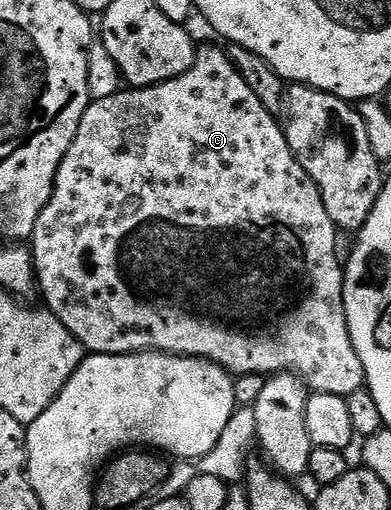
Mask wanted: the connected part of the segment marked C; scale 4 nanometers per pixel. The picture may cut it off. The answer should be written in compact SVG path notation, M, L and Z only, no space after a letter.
M200 47L196 52L196 60L178 77L168 79L165 83L155 83L149 87L132 87L131 89L122 89L114 93L114 97L105 99L92 99L89 102L86 113L82 113L82 121L78 125L78 133L62 161L62 165L56 174L56 184L52 190L50 201L46 209L42 209L42 217L38 217L38 225L34 225L34 233L30 240L30 250L32 253L32 264L36 267L36 281L39 294L44 294L43 306L51 311L70 333L74 333L76 340L84 346L85 352L93 355L134 355L138 351L164 351L167 355L192 355L195 359L208 359L211 363L216 363L224 367L233 376L242 375L263 375L271 377L277 373L291 373L300 376L305 384L313 392L334 393L335 395L348 396L350 393L361 390L365 386L364 370L362 361L358 361L358 353L354 349L354 341L350 341L350 329L346 321L346 309L344 308L344 267L342 259L336 256L336 235L338 229L330 221L330 213L326 213L326 205L322 201L320 191L314 185L314 181L298 165L294 153L290 149L288 139L284 136L283 126L278 122L277 116L271 115L258 101L254 89L246 85L242 73L232 64L232 59L228 56L227 50L220 47Z

